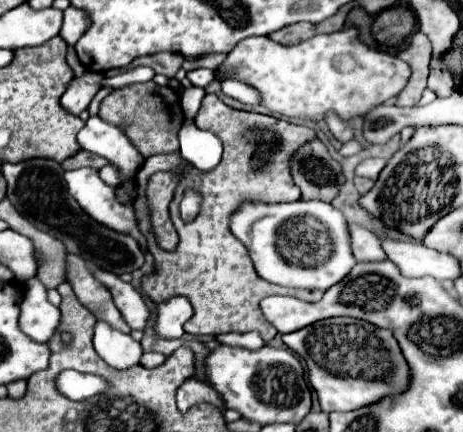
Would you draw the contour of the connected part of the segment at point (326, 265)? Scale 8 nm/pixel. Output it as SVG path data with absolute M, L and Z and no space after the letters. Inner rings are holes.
M245 200L245 204L231 214L231 232L249 250L257 274L279 286L319 288L325 292L343 280L355 266L347 220L327 202L297 200L267 204Z

